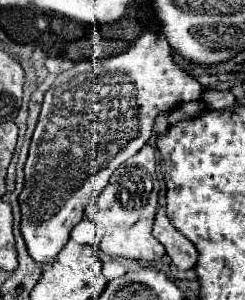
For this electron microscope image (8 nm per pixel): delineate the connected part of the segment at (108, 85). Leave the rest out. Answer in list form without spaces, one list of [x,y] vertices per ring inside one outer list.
[[[142,32],[134,46],[116,56],[100,60],[80,60],[68,72],[62,72],[44,96],[38,126],[32,136],[26,162],[26,184],[20,194],[22,236],[36,262],[48,262],[64,248],[70,230],[84,218],[84,208],[108,184],[112,172],[132,158],[152,136],[154,120],[162,112],[180,108],[184,100],[198,100],[202,86],[186,74],[172,56],[172,48],[162,32]]]

